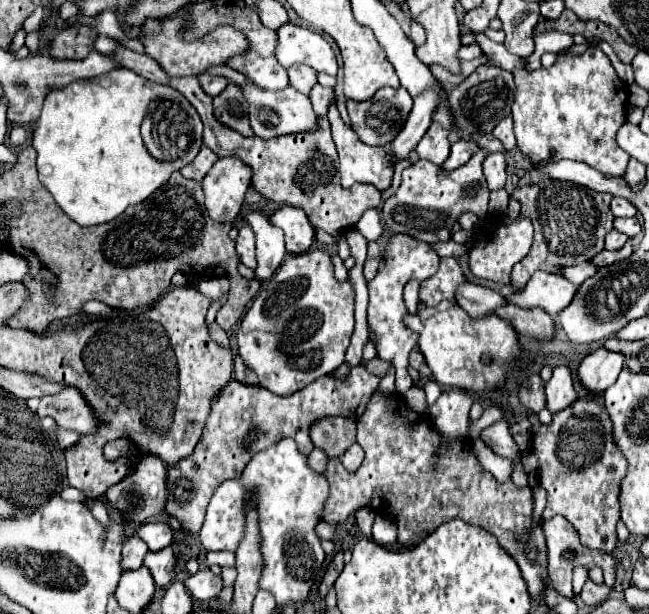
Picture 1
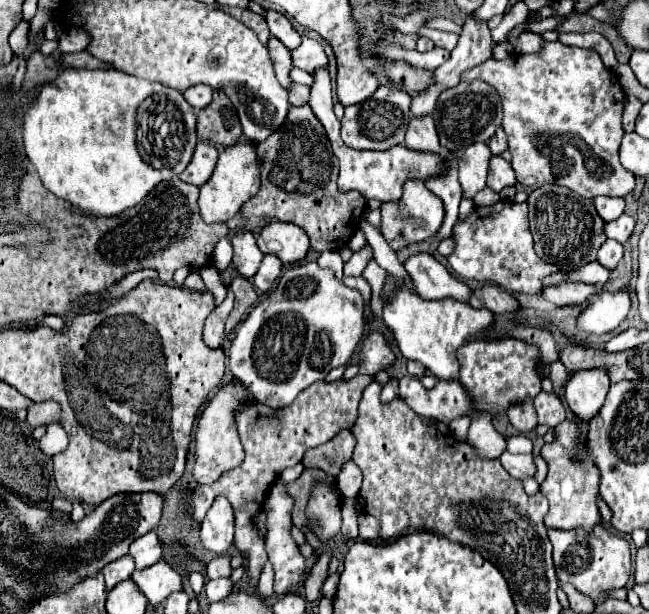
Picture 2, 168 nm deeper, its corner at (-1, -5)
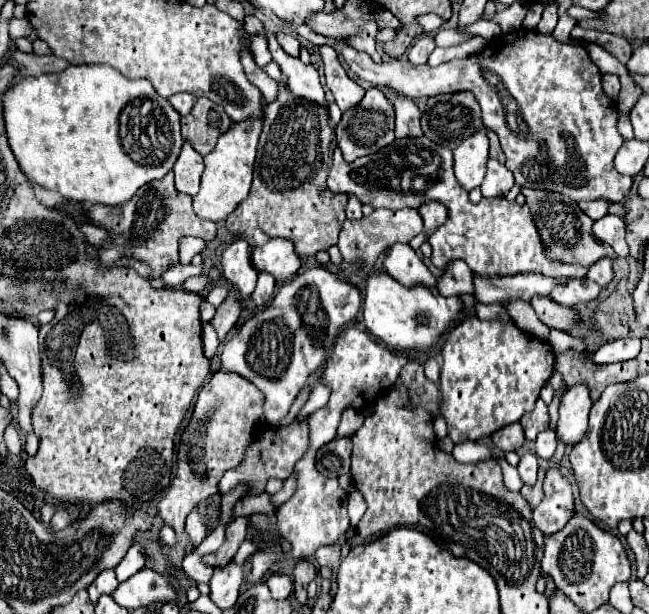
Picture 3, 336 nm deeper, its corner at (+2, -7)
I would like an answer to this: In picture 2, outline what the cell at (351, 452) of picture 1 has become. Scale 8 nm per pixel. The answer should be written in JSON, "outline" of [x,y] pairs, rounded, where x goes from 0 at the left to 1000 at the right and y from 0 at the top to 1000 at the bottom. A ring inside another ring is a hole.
{"outline":[[[533,752],[527,769],[518,779],[518,792],[530,811],[549,811],[552,798],[558,792],[558,769],[549,762],[545,752]]]}

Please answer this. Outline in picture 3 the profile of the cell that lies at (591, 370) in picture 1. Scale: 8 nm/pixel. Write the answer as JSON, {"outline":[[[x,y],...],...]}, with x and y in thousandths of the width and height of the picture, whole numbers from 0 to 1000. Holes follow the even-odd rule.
{"outline":[[[886,625],[874,632],[864,645],[861,661],[861,687],[858,687],[858,710],[874,726],[889,723],[904,700],[908,668],[911,668],[911,645],[904,625]]]}

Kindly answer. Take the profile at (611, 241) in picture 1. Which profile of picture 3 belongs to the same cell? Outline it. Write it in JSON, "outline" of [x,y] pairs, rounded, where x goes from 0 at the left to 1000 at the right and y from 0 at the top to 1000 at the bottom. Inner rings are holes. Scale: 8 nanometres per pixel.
{"outline":[[[929,420],[929,423],[920,423],[911,436],[908,436],[908,446],[904,446],[908,456],[920,459],[923,466],[935,466],[945,453],[945,440],[941,440],[941,420]]]}

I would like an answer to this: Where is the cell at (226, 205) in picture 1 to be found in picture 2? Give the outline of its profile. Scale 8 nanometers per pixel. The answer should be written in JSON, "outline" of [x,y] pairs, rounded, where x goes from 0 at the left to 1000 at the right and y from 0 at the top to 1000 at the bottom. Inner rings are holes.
{"outline":[[[370,225],[370,231],[351,238],[333,264],[330,283],[324,287],[324,293],[308,306],[308,322],[305,322],[305,336],[308,336],[308,352],[314,355],[314,362],[330,365],[330,362],[348,362],[354,358],[361,349],[367,349],[370,336],[376,329],[382,329],[401,306],[401,267],[398,267],[398,254],[394,254],[394,235],[388,228]]]}

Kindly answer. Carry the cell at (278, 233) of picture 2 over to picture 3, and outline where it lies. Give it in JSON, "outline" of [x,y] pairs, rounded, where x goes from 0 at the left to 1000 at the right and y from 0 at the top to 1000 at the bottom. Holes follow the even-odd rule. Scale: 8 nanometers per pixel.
{"outline":[[[418,388],[411,397],[393,401],[387,410],[387,423],[393,440],[421,446],[430,463],[458,446],[464,433],[451,394],[439,388]]]}

